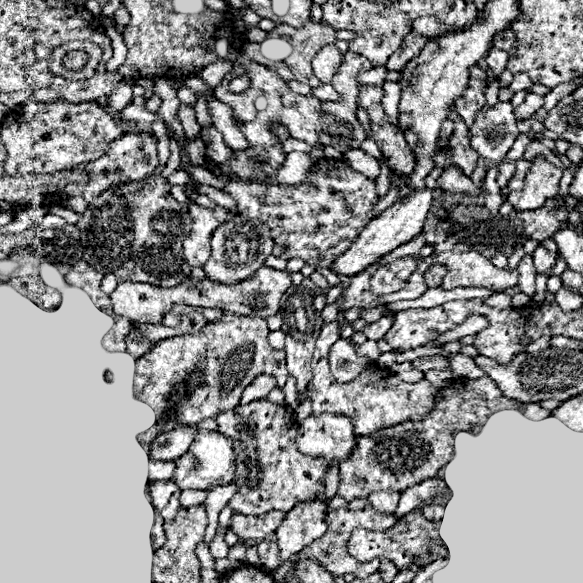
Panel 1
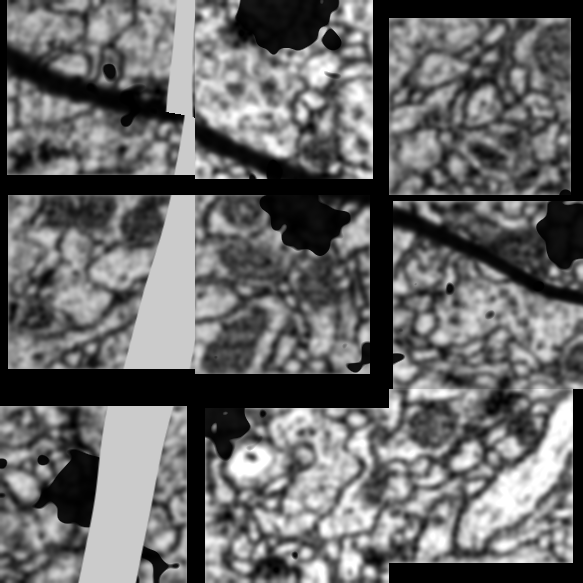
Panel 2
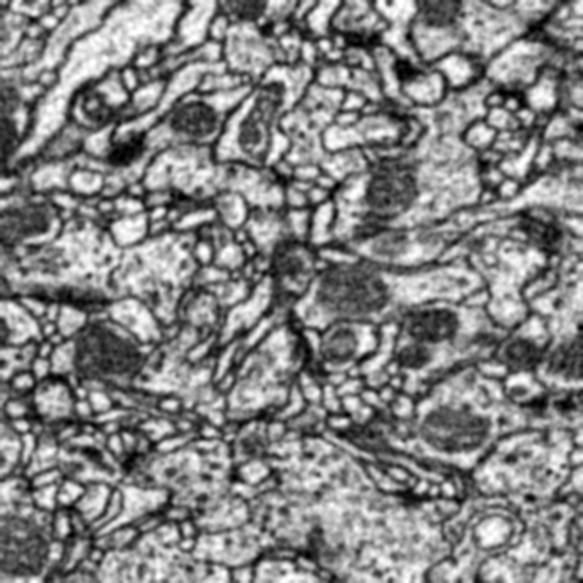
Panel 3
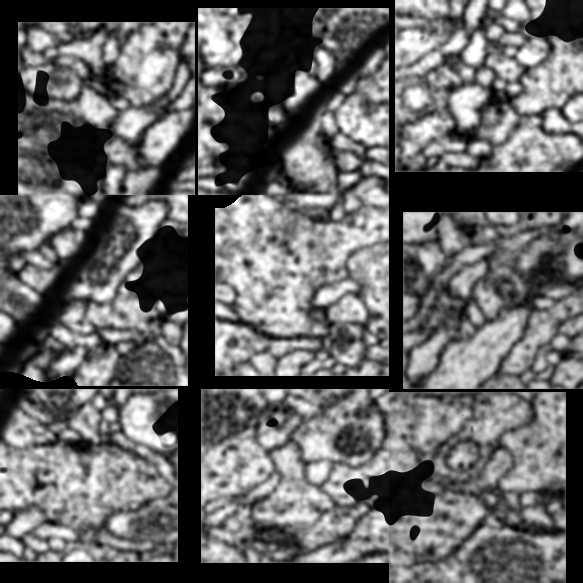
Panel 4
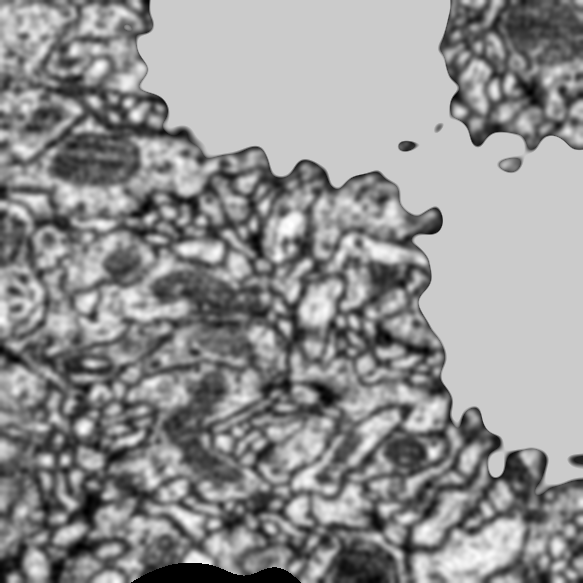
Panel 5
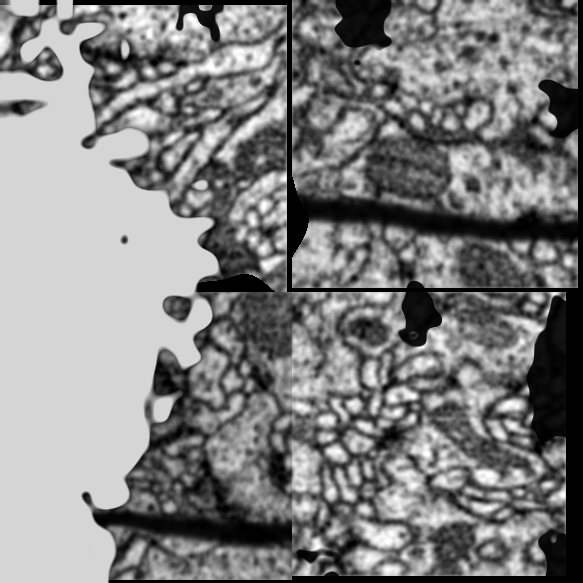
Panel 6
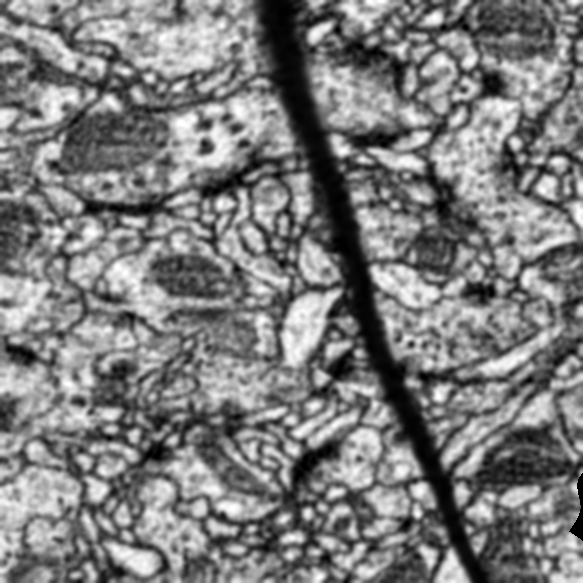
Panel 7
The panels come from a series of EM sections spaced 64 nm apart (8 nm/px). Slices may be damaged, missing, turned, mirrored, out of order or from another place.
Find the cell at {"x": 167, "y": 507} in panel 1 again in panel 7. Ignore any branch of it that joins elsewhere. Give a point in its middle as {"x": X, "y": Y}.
{"x": 200, "y": 510}

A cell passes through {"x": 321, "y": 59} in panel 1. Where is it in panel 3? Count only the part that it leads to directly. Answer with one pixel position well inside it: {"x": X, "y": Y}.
{"x": 196, "y": 470}

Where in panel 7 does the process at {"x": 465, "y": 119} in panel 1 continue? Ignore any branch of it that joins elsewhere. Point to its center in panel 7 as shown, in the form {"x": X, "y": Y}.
{"x": 439, "y": 72}

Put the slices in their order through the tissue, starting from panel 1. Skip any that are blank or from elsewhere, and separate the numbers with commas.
1, 2, 3, 4, 5, 6, 7

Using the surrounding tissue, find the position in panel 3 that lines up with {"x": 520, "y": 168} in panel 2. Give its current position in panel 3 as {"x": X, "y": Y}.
{"x": 69, "y": 443}

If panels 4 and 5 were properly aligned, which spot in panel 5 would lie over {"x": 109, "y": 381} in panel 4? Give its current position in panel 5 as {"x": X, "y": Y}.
{"x": 328, "y": 576}

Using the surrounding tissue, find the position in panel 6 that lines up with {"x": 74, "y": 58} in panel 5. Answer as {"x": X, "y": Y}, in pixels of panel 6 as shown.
{"x": 370, "y": 68}

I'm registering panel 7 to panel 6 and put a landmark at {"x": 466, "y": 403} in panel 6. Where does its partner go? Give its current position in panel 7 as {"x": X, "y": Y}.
{"x": 224, "y": 423}

